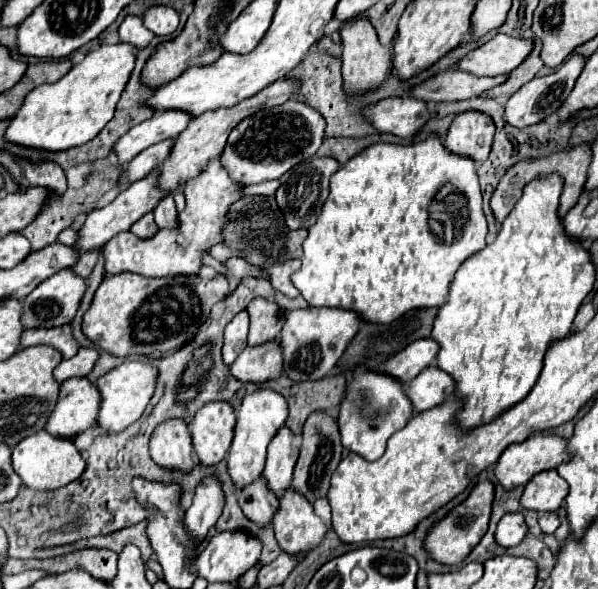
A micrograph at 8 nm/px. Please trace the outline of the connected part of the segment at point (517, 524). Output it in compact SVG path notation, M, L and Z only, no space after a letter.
M505 514L499 524L497 524L497 532L495 532L495 540L499 546L511 548L515 544L519 544L527 534L527 524L523 520L521 514Z

